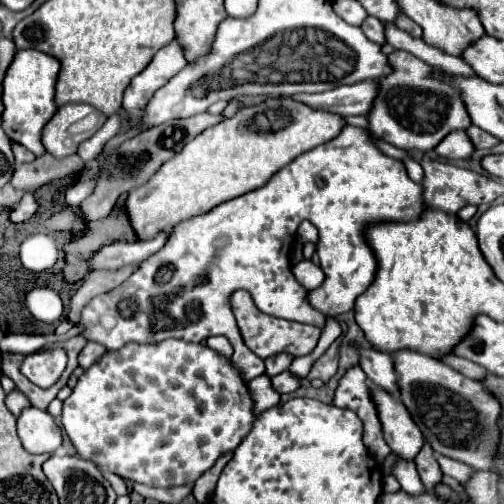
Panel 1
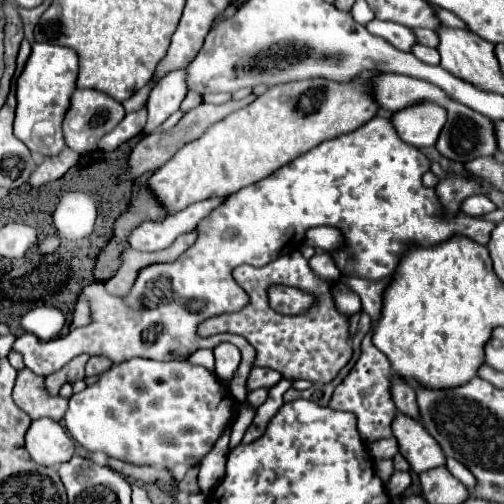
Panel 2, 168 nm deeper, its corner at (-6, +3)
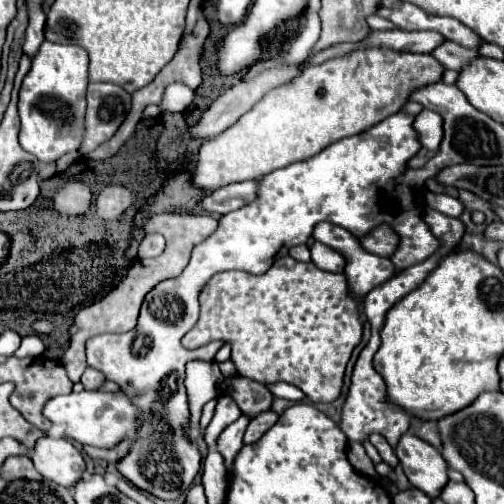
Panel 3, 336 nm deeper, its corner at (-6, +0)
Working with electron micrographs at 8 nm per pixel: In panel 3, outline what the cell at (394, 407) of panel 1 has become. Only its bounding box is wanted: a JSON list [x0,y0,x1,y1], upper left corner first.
[396,434,446,498]

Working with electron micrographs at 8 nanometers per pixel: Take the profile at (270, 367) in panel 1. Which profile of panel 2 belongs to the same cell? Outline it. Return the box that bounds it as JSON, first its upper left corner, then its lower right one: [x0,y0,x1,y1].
[248,367,282,391]

